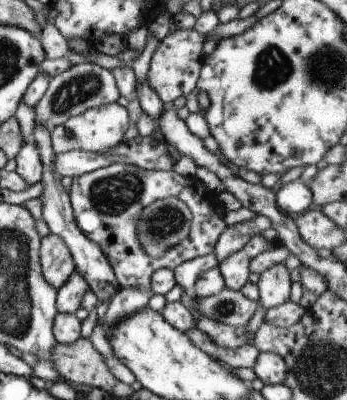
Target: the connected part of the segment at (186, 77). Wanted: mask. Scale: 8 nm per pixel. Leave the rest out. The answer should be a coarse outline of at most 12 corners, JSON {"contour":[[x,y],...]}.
{"contour":[[167,34],[146,82],[165,106],[195,89],[206,38]]}

